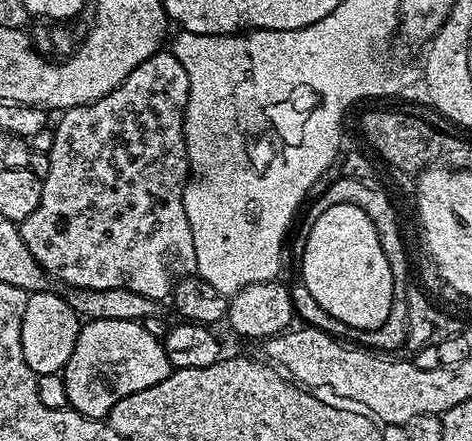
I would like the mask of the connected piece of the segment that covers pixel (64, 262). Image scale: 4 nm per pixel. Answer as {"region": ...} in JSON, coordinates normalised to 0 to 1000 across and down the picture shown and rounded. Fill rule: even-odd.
{"region":[[[343,113],[328,120],[311,141],[286,150],[269,177],[235,213],[210,222],[191,236],[136,247],[127,256],[129,274],[119,274],[112,302],[117,304],[117,331],[100,347],[104,383],[100,399],[87,410],[87,447],[83,467],[57,492],[42,501],[44,537],[66,567],[66,576],[91,603],[91,612],[104,619],[114,637],[131,635],[138,644],[155,644],[157,655],[191,653],[193,658],[278,658],[286,667],[303,667],[311,676],[335,685],[356,683],[369,658],[371,630],[358,619],[358,578],[375,580],[392,621],[407,619],[417,605],[413,594],[413,540],[405,540],[405,503],[396,503],[396,485],[388,467],[388,440],[392,417],[400,408],[400,351],[392,329],[392,252],[400,229],[400,188],[396,186],[396,159],[388,159],[388,141],[371,132],[364,116]]]}

